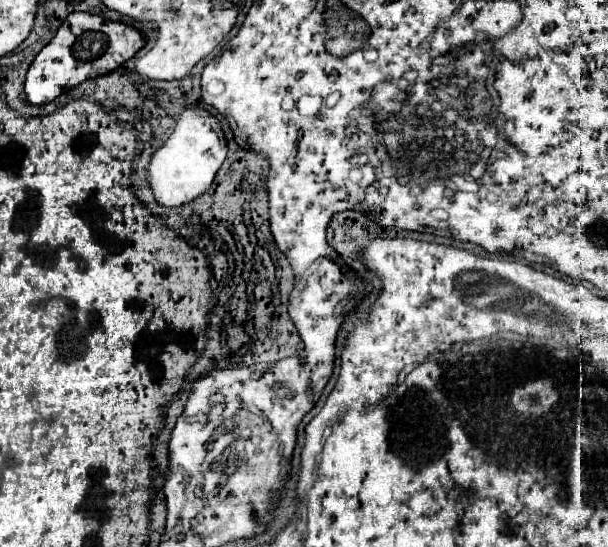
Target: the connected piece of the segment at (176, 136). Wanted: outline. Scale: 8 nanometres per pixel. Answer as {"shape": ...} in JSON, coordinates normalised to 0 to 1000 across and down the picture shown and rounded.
{"shape":[[[314,194],[294,212],[294,223],[275,260],[252,282],[242,307],[245,340],[252,344],[255,366],[268,377],[288,380],[321,366],[344,347],[357,311],[363,307],[373,282],[373,260],[360,219],[337,197]]]}

